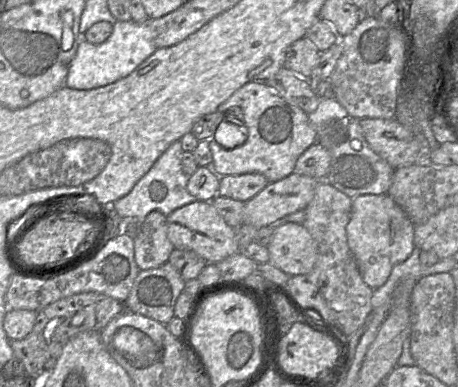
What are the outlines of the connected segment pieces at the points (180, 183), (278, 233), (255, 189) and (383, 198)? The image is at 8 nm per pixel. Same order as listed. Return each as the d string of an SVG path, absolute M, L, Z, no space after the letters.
M180 140L174 141L131 191L113 202L113 209L124 220L123 231L133 233L137 224L152 211L159 211L167 217L174 210L196 201L195 197L187 190L190 176L186 175L182 169L182 153Z
M302 224L276 226L267 249L269 263L290 276L311 272L318 258L317 243Z
M259 173L228 175L220 180L218 195L247 202L268 184L266 177Z
M364 194L352 199L347 243L363 281L373 290L381 287L395 265L405 261L415 248L415 225L405 212L386 194Z

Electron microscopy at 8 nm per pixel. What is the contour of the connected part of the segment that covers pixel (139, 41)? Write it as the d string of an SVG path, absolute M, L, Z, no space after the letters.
M116 21L110 37L101 44L92 44L80 35L80 44L72 59L65 86L77 90L90 90L112 84L130 75L156 51L148 27L144 23Z

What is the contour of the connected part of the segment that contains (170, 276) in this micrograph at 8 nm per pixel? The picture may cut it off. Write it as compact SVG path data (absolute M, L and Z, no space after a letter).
M168 261L158 268L140 270L124 302L125 310L166 325L174 316L174 306L185 280Z

